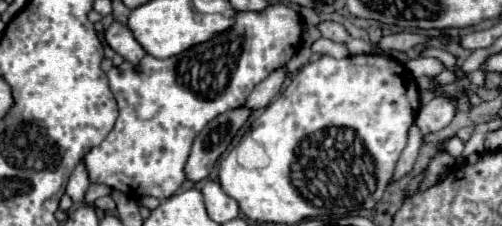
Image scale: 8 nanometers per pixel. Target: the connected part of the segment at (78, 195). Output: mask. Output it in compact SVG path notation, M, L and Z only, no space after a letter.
M78 163L76 169L72 171L70 179L68 179L68 185L66 185L66 193L72 197L72 201L78 205L84 201L84 193L86 189L90 187L90 177L88 177L88 171L84 167L84 163Z

